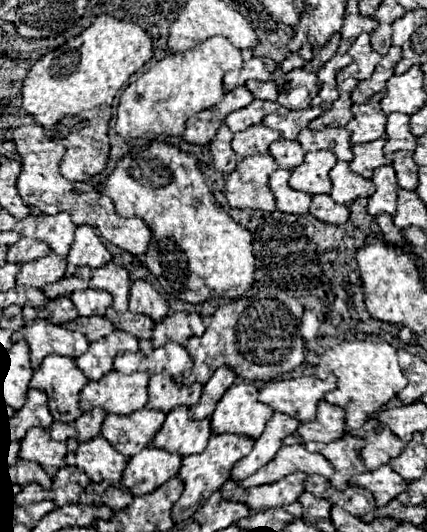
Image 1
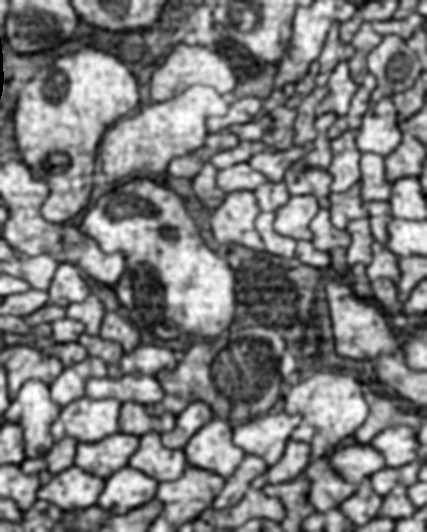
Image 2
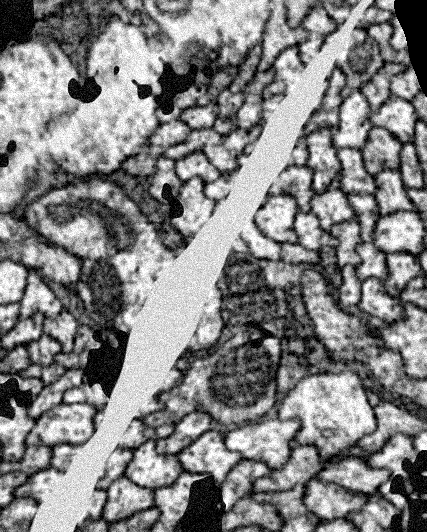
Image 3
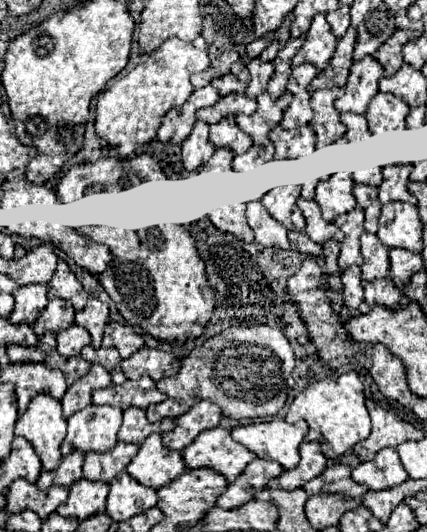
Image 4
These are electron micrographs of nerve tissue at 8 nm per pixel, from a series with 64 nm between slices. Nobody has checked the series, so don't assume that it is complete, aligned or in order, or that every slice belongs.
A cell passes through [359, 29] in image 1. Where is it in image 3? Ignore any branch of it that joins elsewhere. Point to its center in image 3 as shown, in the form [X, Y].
[279, 36]

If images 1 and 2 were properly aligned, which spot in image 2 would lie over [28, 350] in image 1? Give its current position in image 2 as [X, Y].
[5, 378]

